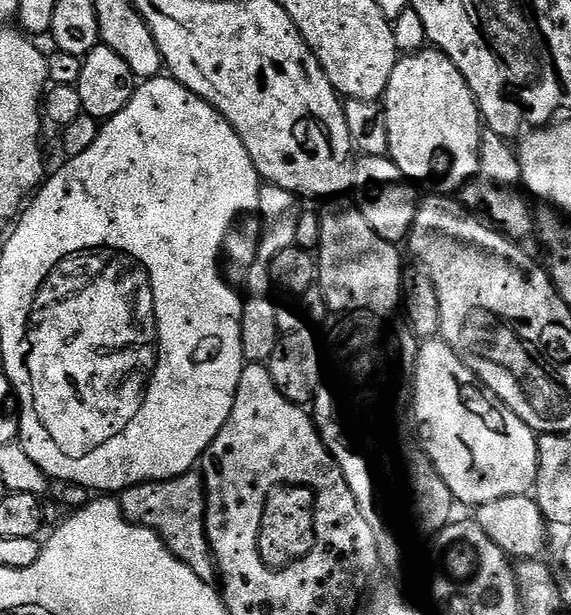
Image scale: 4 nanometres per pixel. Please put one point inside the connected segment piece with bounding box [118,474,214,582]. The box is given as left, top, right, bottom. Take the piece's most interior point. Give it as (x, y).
(174, 509)

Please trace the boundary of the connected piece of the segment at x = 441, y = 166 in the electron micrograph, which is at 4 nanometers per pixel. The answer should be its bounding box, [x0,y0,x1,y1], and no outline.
[382,50,482,194]

